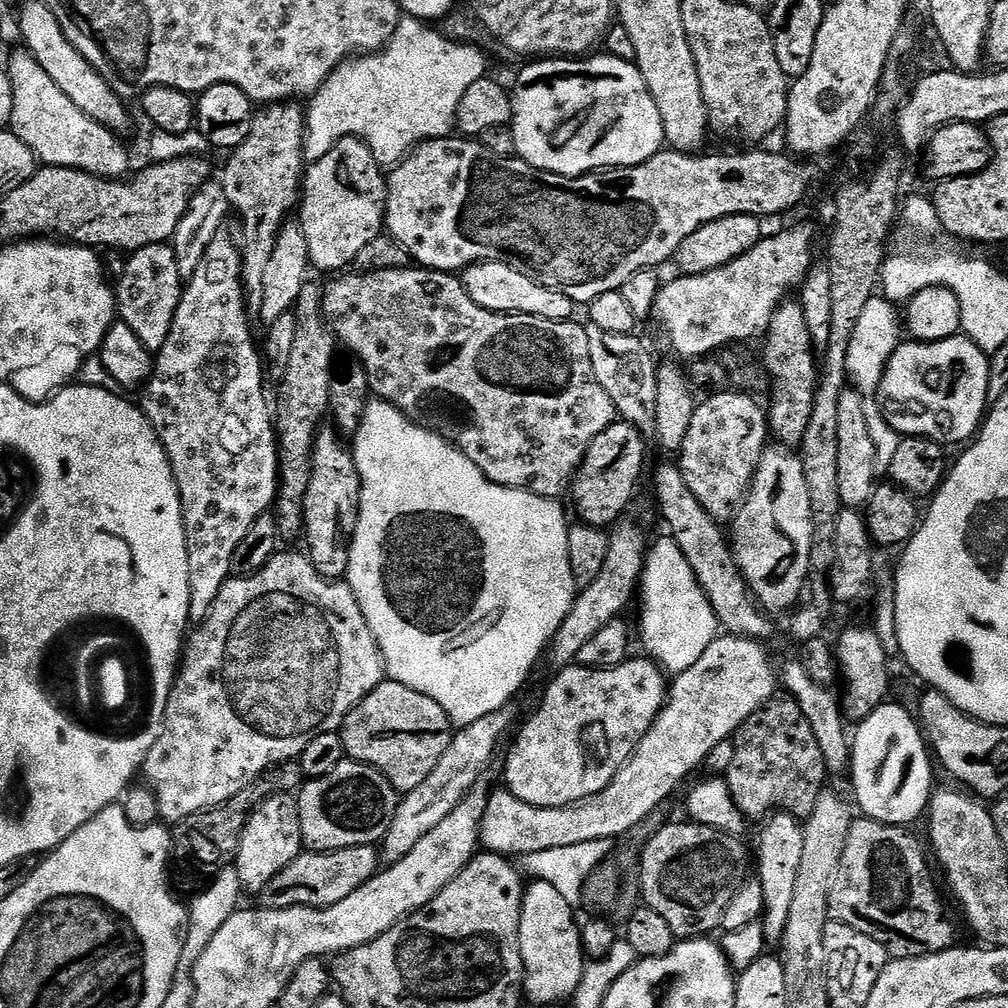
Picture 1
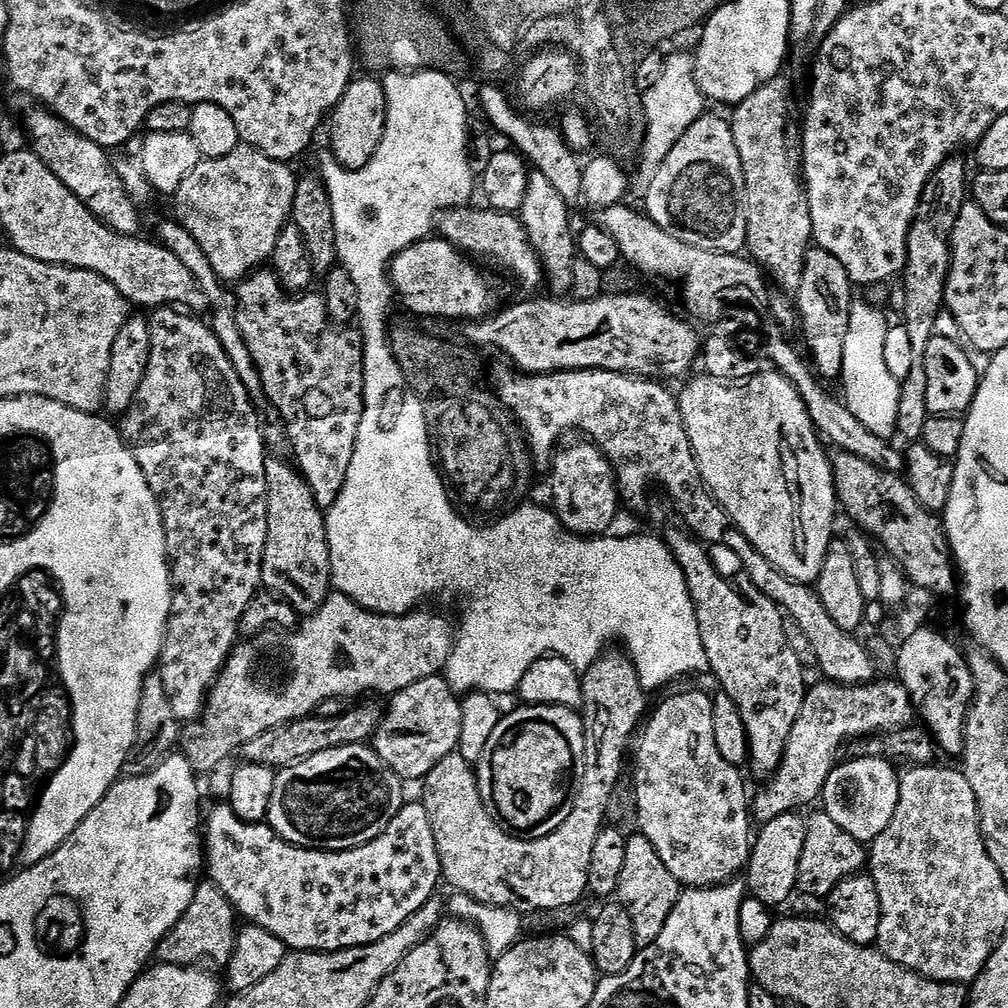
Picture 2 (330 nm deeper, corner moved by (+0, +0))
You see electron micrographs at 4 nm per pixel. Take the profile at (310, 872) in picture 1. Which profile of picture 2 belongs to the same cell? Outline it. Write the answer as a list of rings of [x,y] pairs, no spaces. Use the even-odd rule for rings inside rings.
[[[200,882],[196,885],[196,893],[182,918],[166,934],[166,938],[156,948],[155,959],[161,964],[182,964],[185,966],[200,966],[204,960],[221,960],[227,962],[236,949],[236,934],[238,931],[238,913],[211,882]]]

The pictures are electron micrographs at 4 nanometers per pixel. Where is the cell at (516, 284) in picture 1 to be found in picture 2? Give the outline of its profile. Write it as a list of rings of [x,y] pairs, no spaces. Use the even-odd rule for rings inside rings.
[[[429,238],[411,244],[393,258],[390,279],[395,295],[404,299],[414,315],[475,322],[493,315],[501,307],[499,290],[475,267],[479,268],[449,240]]]

